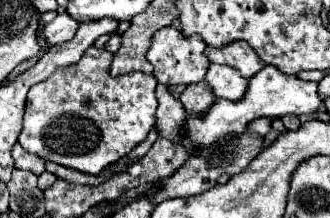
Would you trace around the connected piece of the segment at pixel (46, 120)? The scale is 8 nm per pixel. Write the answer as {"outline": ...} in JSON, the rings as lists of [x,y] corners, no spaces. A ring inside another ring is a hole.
{"outline":[[[90,46],[76,64],[58,68],[48,80],[34,84],[26,96],[24,124],[18,138],[22,148],[64,168],[72,168],[84,174],[100,174],[106,166],[118,162],[134,146],[138,146],[154,128],[154,112],[158,106],[154,88],[158,82],[152,74],[144,72],[130,72],[114,78],[110,76],[110,64],[112,54],[108,50]]]}

